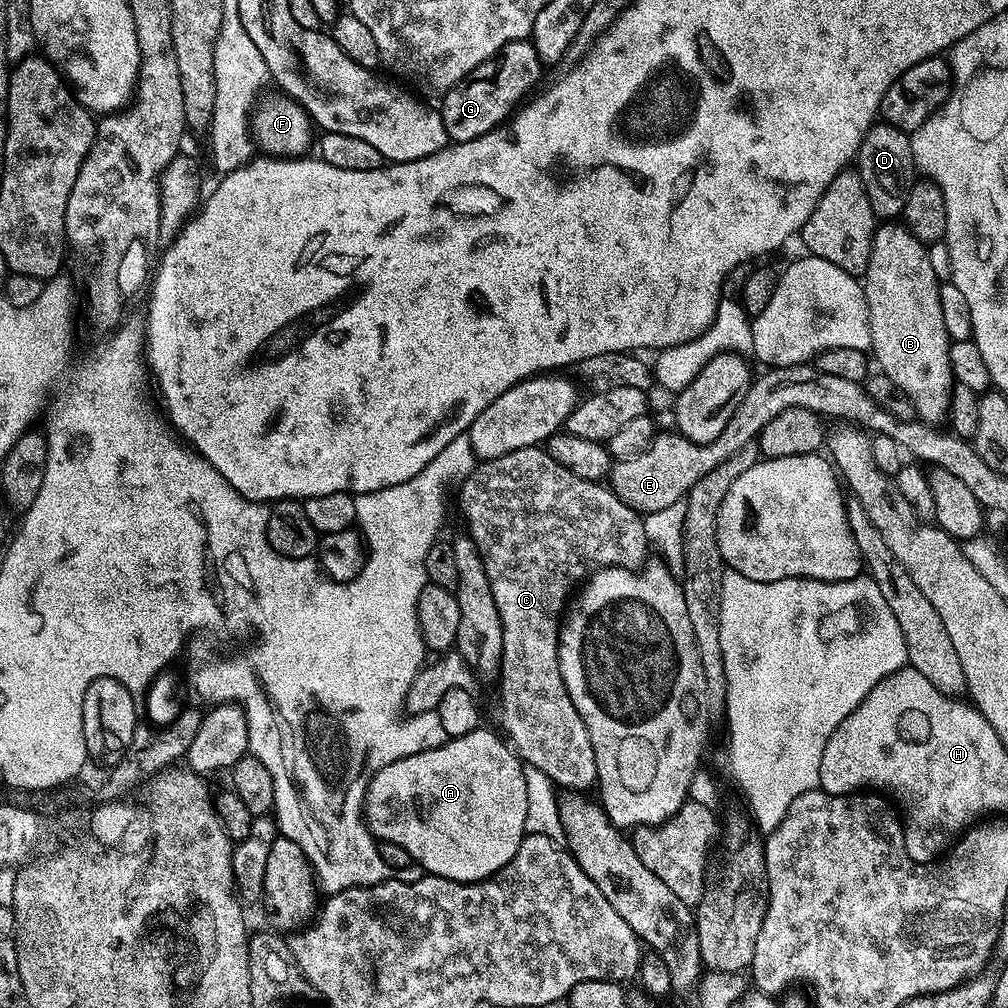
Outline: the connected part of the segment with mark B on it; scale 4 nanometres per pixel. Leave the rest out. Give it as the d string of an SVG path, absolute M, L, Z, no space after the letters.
M884 222L872 235L870 262L862 277L866 306L870 314L871 355L880 363L879 371L890 378L893 389L907 399L911 411L926 424L939 425L947 417L952 397L952 371L950 370L950 346L946 334L946 322L942 322L939 280L930 266L925 244L903 222Z

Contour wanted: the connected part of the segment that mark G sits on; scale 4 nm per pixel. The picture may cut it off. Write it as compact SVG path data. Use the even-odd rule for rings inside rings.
M531 39L510 42L501 52L482 62L465 80L443 93L444 108L439 109L439 114L449 141L470 142L501 127L517 111L519 100L539 82L544 71L545 65Z

